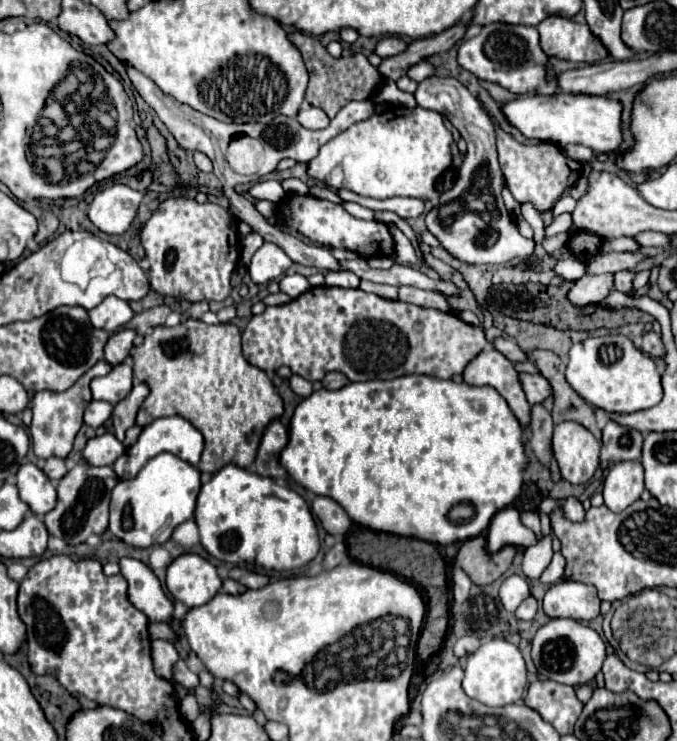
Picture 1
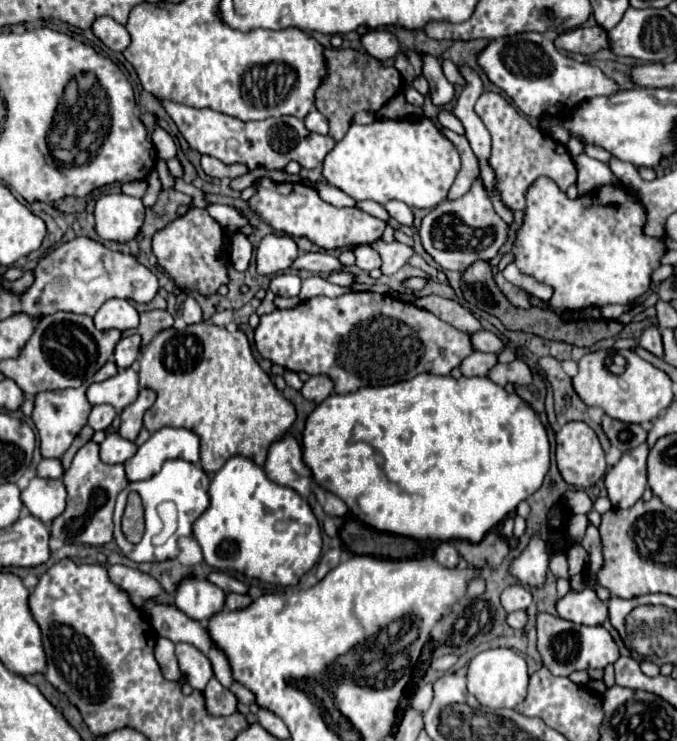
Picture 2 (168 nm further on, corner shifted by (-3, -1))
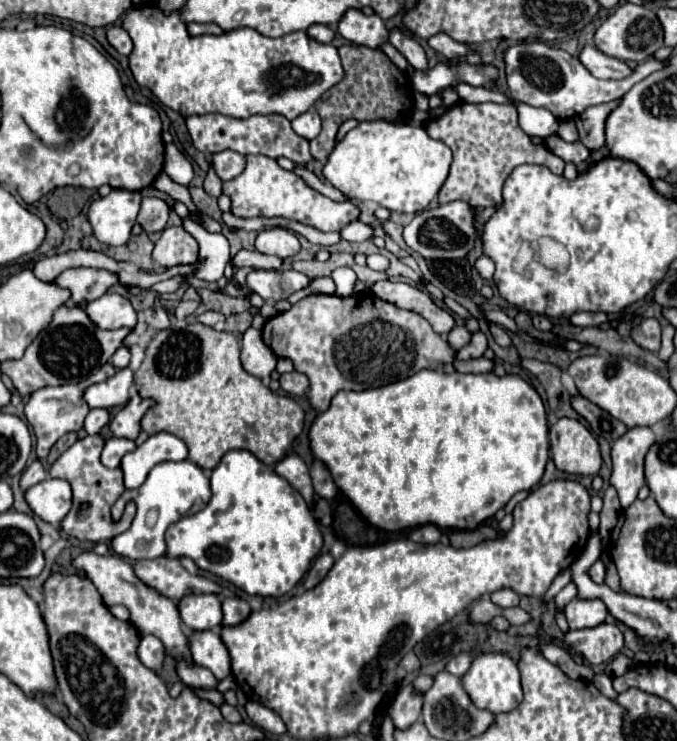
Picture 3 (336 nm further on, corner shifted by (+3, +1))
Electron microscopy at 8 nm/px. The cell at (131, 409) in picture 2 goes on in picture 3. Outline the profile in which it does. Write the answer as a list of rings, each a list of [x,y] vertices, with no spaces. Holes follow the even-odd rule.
[[[134,393],[130,401],[122,409],[118,409],[114,419],[110,421],[110,429],[114,437],[136,439],[140,433],[140,419],[152,405],[154,405],[152,399],[144,399],[138,393]]]

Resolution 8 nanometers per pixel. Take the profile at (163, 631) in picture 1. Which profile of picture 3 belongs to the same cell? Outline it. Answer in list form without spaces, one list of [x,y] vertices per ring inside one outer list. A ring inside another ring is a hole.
[[[176,661],[176,671],[178,671],[178,677],[184,685],[190,685],[190,687],[204,687],[204,689],[212,689],[218,681],[214,679],[214,675],[202,667],[202,665],[186,665],[186,661]]]

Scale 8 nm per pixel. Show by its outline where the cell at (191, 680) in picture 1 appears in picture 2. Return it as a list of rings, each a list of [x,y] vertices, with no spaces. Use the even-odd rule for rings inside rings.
[[[158,637],[156,647],[154,647],[154,655],[156,655],[156,661],[158,661],[160,669],[162,669],[162,675],[168,681],[178,681],[182,677],[182,673],[178,669],[176,655],[174,655],[174,643],[170,639]]]

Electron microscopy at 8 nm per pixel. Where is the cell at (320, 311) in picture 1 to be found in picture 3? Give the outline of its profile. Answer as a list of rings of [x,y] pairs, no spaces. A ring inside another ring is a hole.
[[[358,293],[350,297],[310,295],[292,305],[292,309],[272,317],[262,329],[262,339],[278,357],[292,359],[294,369],[308,375],[308,399],[318,413],[326,411],[330,407],[330,399],[342,389],[364,391],[372,387],[384,387],[388,383],[406,379],[420,369],[442,369],[456,357],[456,351],[450,349],[446,337],[438,335],[424,317],[414,311],[400,309],[394,303],[384,303],[374,293]]]

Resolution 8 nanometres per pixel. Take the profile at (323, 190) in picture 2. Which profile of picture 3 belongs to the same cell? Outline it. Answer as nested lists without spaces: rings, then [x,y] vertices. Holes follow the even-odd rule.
[[[220,151],[208,157],[208,163],[214,167],[216,175],[222,181],[230,181],[234,177],[238,177],[238,173],[242,173],[242,169],[246,169],[246,157],[234,151]]]

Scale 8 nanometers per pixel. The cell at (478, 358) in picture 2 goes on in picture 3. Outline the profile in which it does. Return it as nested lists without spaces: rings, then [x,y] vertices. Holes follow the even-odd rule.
[[[480,331],[480,333],[474,333],[474,335],[472,335],[470,345],[462,347],[462,349],[456,353],[456,357],[458,357],[460,361],[478,359],[478,357],[482,357],[482,353],[486,351],[486,347],[488,347],[488,339],[486,339],[486,335]]]

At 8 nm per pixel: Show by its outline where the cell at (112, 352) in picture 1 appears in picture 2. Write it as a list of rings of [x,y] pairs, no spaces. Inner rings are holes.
[[[138,335],[124,337],[124,339],[116,345],[116,351],[114,351],[118,369],[130,367],[130,365],[138,359],[138,353],[140,353],[140,337],[138,337]]]

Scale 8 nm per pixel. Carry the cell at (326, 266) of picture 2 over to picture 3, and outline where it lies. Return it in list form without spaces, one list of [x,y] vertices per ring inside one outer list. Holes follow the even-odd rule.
[[[238,251],[236,257],[234,257],[234,265],[238,267],[254,267],[254,269],[280,269],[284,261],[280,257],[268,257],[268,255],[262,255],[258,251]]]

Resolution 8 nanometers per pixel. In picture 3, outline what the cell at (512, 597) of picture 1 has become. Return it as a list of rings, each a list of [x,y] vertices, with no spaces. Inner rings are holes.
[[[500,589],[500,591],[492,593],[492,601],[496,605],[500,605],[500,607],[516,607],[518,601],[520,601],[520,597],[512,589]]]

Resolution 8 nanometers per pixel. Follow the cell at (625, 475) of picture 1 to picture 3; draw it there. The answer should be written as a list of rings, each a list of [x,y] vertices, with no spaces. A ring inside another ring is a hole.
[[[634,427],[612,445],[610,485],[618,491],[622,509],[636,501],[636,495],[644,485],[644,455],[652,443],[654,433],[650,427]]]

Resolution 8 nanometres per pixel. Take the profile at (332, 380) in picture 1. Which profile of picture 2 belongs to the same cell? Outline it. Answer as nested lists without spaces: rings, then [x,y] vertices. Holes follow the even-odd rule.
[[[314,375],[314,377],[310,377],[308,381],[302,383],[300,393],[306,399],[314,401],[314,403],[322,403],[332,393],[332,389],[334,389],[334,385],[332,385],[330,377],[326,377],[326,375]]]

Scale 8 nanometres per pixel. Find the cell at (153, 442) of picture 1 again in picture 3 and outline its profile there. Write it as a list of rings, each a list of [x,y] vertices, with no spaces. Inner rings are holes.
[[[166,431],[150,435],[140,447],[122,457],[120,469],[124,473],[124,485],[126,489],[136,489],[146,481],[154,465],[162,461],[184,461],[186,457],[188,447],[180,437]]]

